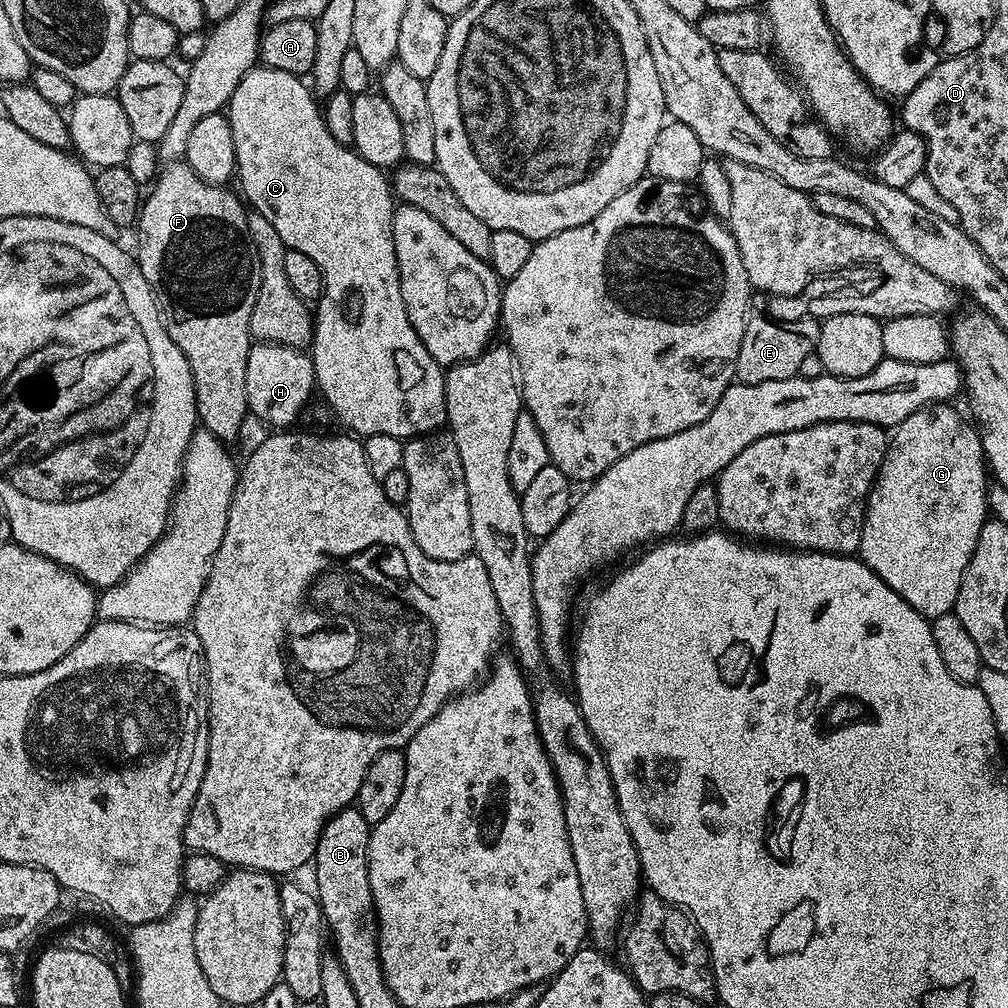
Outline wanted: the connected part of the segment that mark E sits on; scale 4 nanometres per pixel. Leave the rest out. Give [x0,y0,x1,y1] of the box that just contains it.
[736,315,820,384]

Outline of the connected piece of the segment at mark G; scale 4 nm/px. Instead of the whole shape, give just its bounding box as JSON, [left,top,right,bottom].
[858,402,990,618]

